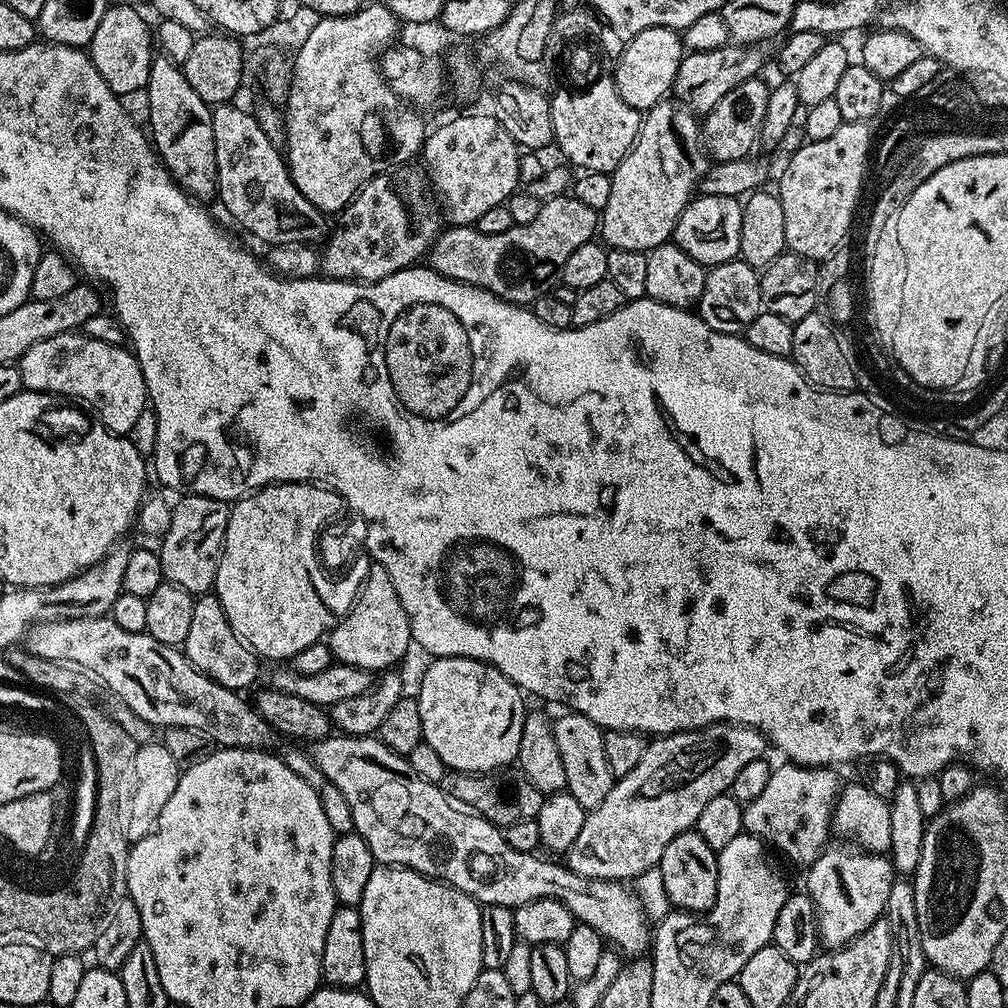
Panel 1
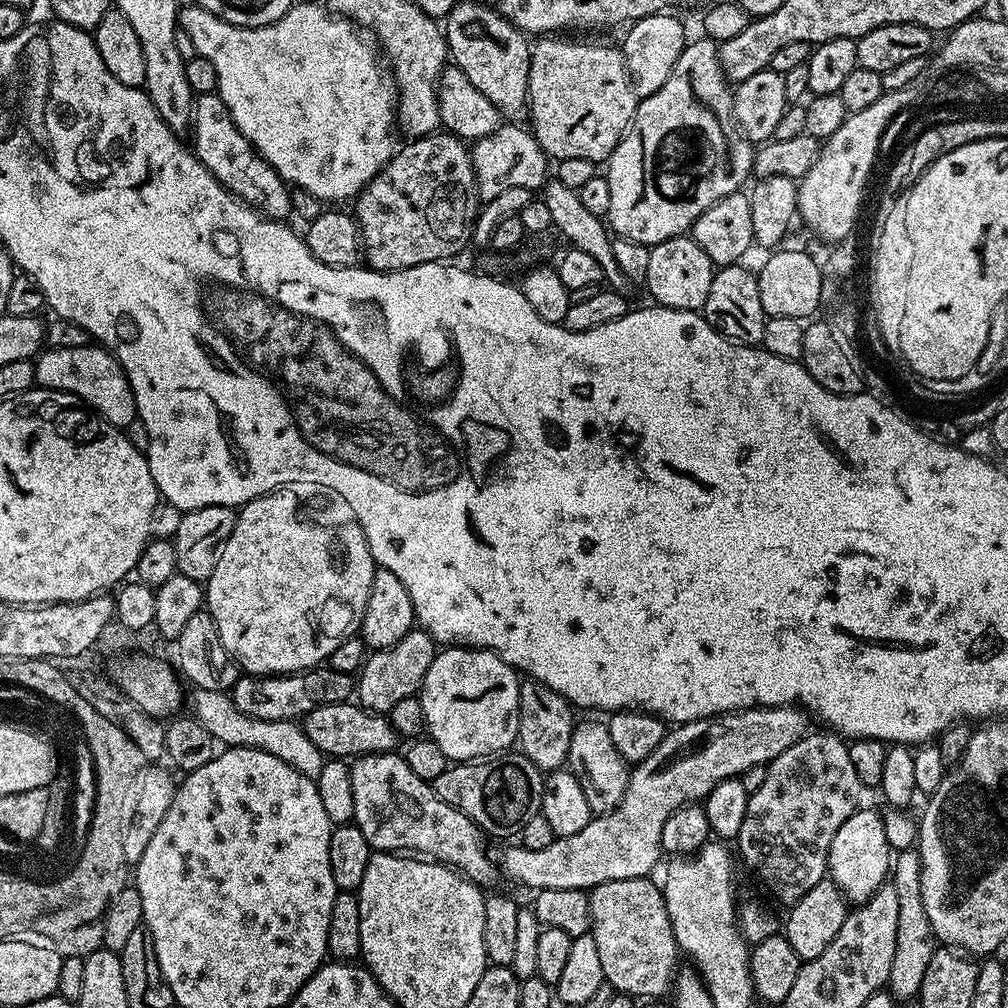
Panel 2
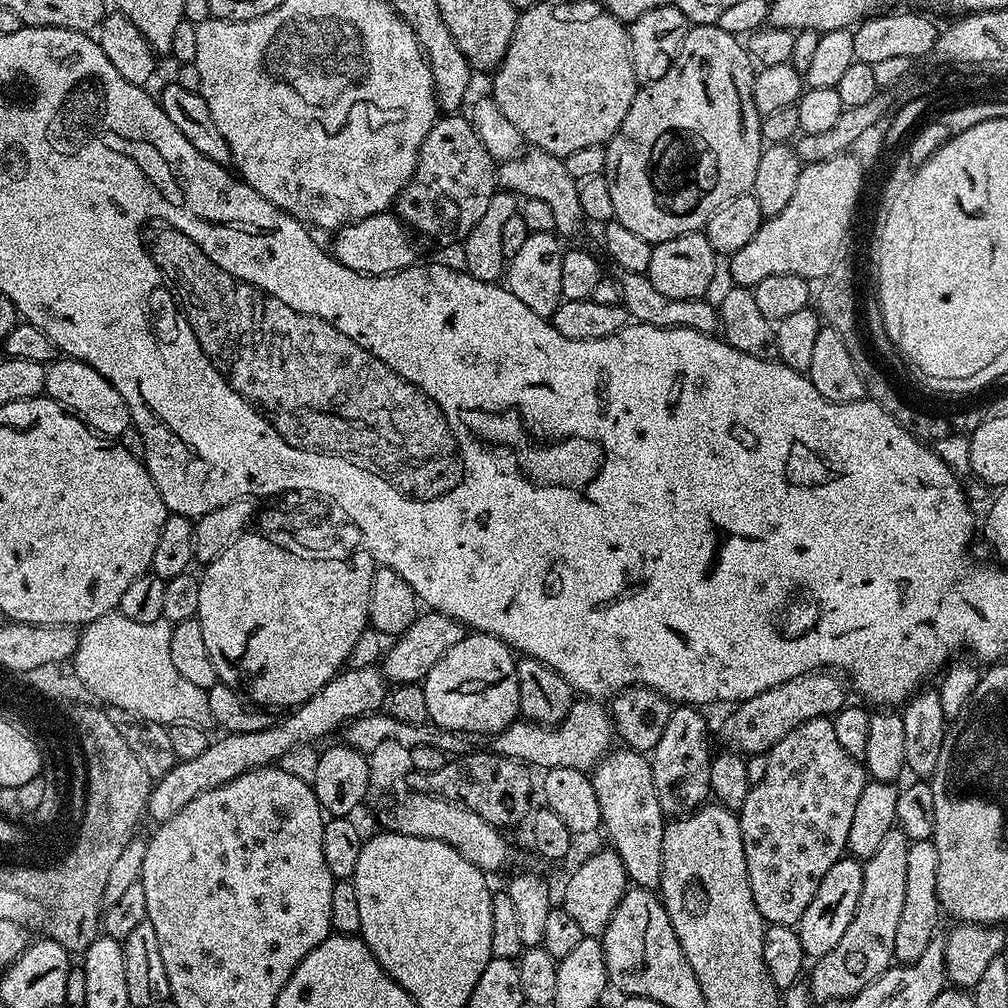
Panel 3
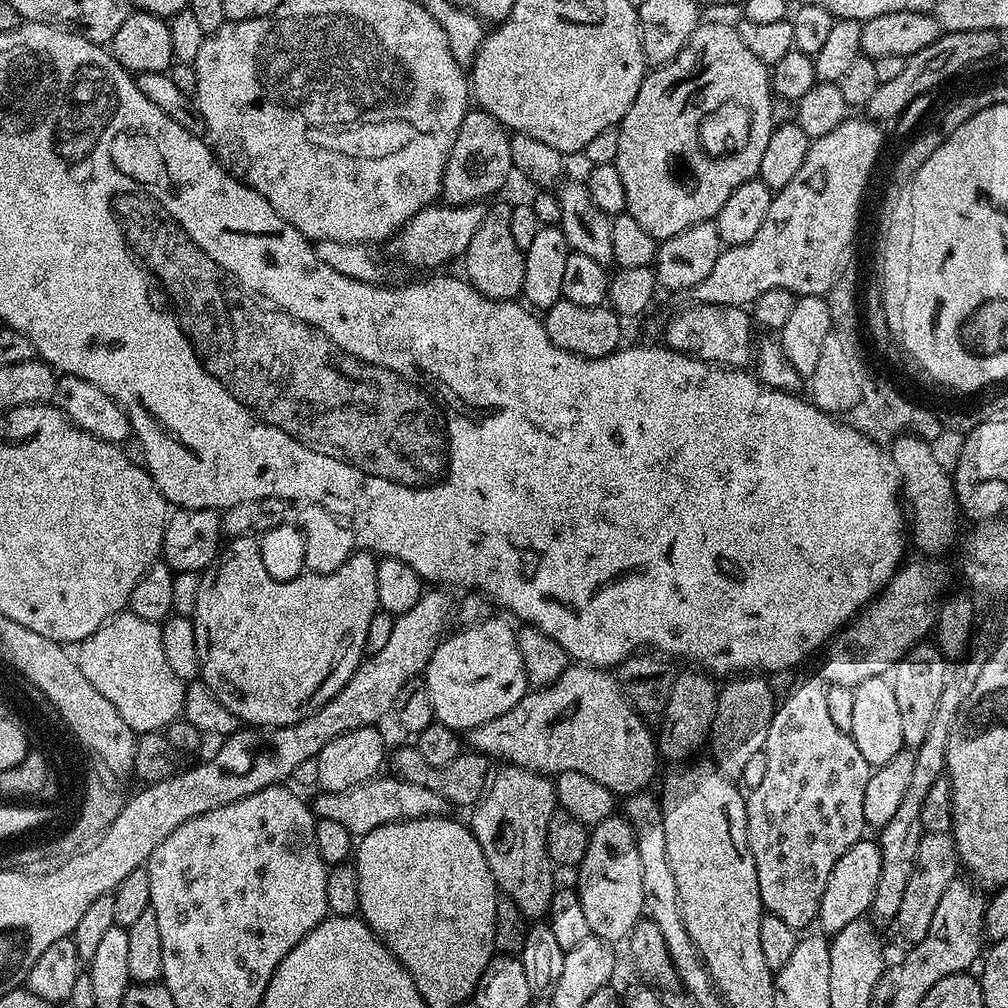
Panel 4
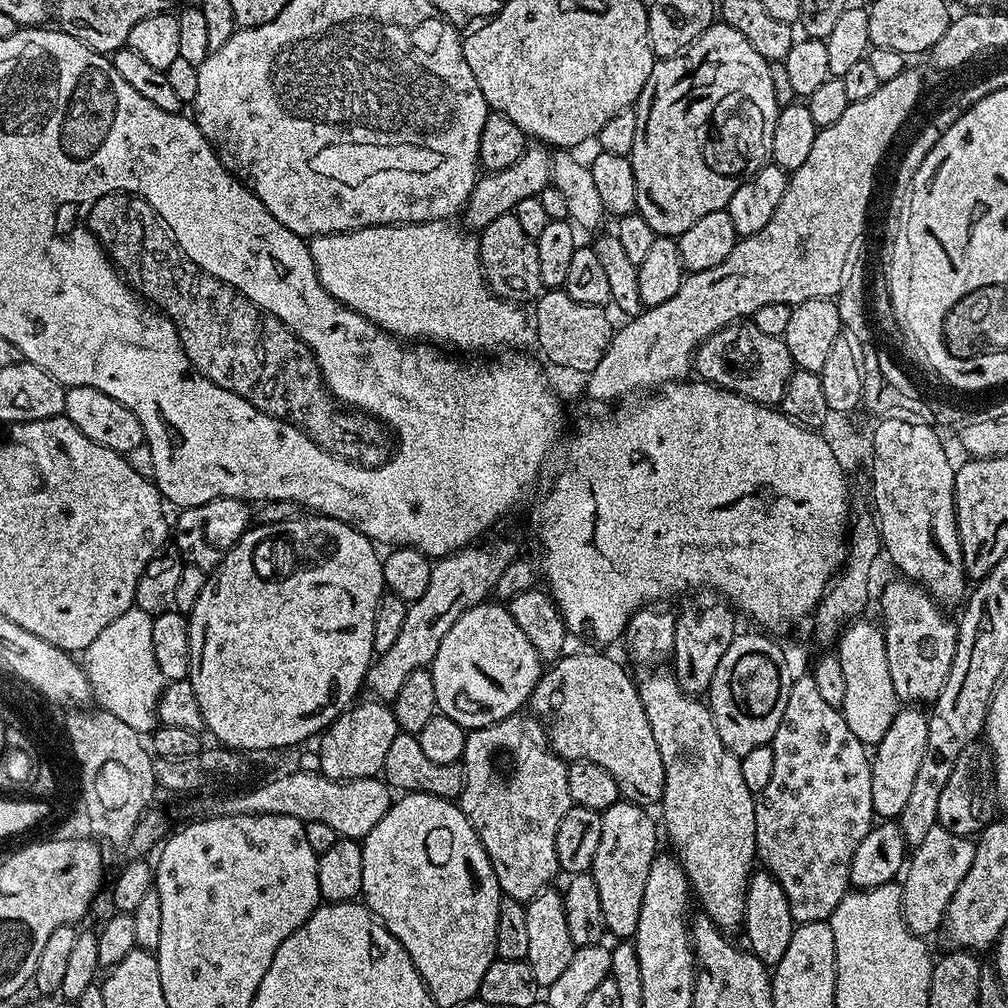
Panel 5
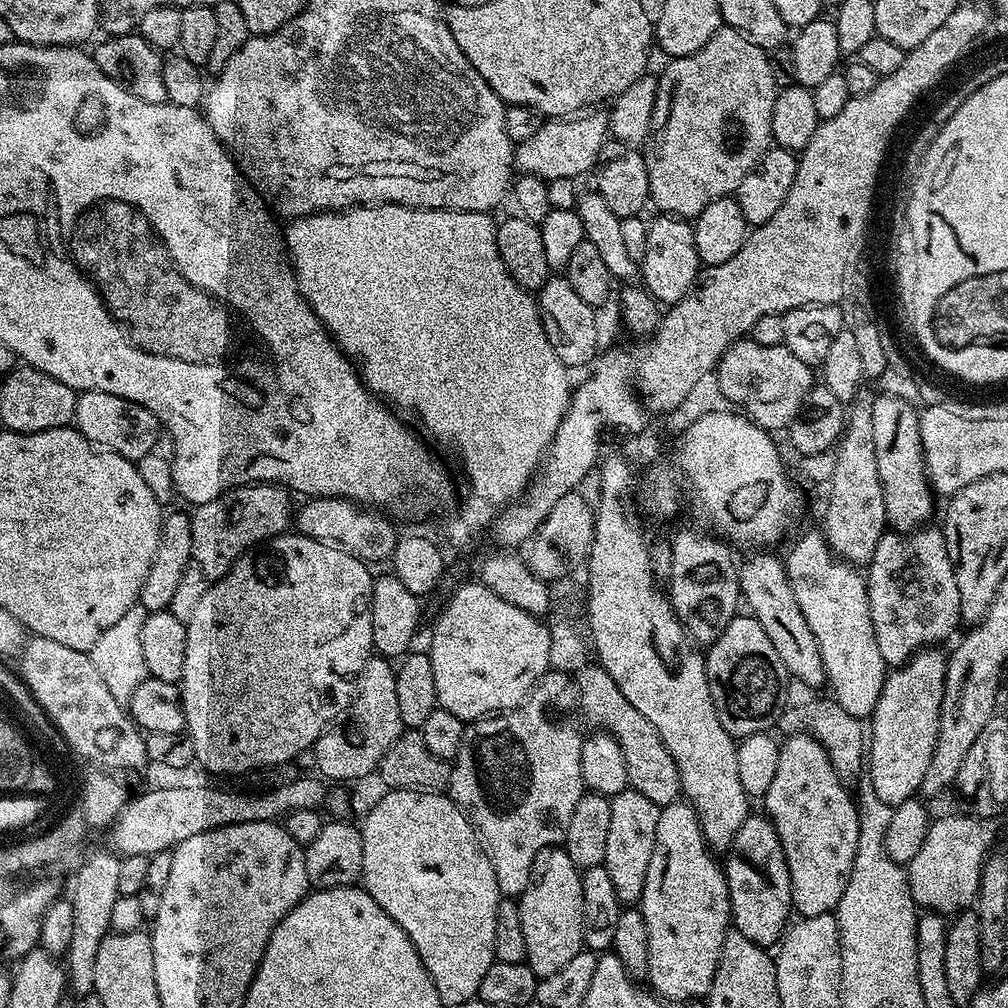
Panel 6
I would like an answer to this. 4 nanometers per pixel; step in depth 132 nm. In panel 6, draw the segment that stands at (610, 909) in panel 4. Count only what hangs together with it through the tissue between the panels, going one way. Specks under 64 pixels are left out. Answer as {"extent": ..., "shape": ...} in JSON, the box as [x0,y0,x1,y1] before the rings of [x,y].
{"extent":[603,786,661,905],"shape":[[[631,786],[611,797],[610,831],[606,838],[606,858],[603,866],[610,870],[616,897],[621,905],[639,905],[646,886],[646,870],[650,870],[650,854],[654,854],[654,838],[658,830],[661,805],[650,802],[646,794],[638,794]]]}

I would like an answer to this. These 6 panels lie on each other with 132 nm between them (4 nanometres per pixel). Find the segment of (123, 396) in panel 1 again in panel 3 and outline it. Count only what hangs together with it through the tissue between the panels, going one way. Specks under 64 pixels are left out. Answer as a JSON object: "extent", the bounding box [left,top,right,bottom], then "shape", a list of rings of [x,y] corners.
{"extent":[43,358,132,438],"shape":[[[57,358],[45,367],[44,373],[46,382],[43,395],[58,402],[79,420],[83,420],[93,432],[98,432],[105,438],[119,438],[122,430],[132,424],[132,415],[122,394],[118,394],[112,383],[102,374],[98,374],[98,370],[94,370],[94,366],[81,360]]]}

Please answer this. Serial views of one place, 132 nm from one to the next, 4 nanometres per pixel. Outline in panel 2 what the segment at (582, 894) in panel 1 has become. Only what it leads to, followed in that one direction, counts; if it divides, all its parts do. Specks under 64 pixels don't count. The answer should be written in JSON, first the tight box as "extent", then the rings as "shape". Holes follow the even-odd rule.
{"extent":[350,751,680,998],"shape":[[[395,751],[375,752],[353,759],[350,767],[350,782],[354,786],[352,818],[376,852],[419,854],[455,868],[478,885],[487,886],[495,882],[498,868],[493,857],[492,860],[488,857],[485,833],[469,816],[442,802],[431,783],[418,778],[418,774],[410,770],[403,755]],[[622,878],[591,889],[592,927],[607,987],[631,998],[665,996],[675,983],[680,959],[661,885],[652,878]]]}

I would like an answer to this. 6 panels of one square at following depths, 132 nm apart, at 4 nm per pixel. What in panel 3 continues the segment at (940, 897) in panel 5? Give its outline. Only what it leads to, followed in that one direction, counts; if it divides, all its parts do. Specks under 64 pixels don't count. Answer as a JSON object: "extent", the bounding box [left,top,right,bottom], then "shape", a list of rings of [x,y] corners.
{"extent":[894,840,942,964],"shape":[[[913,840],[906,854],[906,902],[902,902],[902,915],[898,918],[898,930],[894,937],[894,957],[899,963],[913,964],[922,958],[926,946],[937,939],[936,927],[940,924],[942,909],[938,902],[938,850],[932,840]]]}

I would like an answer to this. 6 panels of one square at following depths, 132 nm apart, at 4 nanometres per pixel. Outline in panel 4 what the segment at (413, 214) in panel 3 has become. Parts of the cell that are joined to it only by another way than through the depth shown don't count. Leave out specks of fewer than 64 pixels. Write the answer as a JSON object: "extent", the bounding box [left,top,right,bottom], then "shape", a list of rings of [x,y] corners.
{"extent":[440,110,514,204],"shape":[[[469,110],[464,115],[462,126],[454,138],[454,146],[448,155],[448,161],[444,167],[444,177],[440,187],[440,196],[445,204],[479,204],[495,197],[495,192],[508,180],[508,175],[513,175],[514,169],[511,162],[511,140],[509,129],[499,124],[496,119],[483,110]]]}

